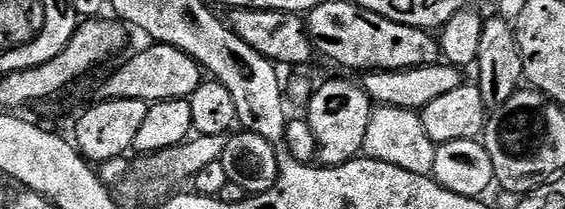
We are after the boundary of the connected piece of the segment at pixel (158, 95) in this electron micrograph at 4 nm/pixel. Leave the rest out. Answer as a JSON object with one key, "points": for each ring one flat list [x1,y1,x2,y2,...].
{"points":[[157,42,147,43,143,52,130,56,102,85,96,94,98,100,136,98,151,105,165,100,185,100,204,82,204,69,191,56,176,46]]}

